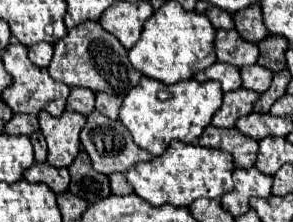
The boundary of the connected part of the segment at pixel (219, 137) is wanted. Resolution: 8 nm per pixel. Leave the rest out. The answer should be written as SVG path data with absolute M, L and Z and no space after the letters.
M207 125L203 135L199 137L199 145L211 149L223 149L231 153L235 159L235 167L247 169L255 165L257 143L251 137L239 133L237 129L221 129L221 127Z

